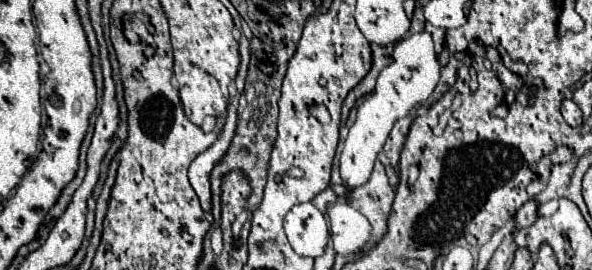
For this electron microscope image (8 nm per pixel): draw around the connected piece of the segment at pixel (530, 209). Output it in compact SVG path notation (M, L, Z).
M526 201L526 203L518 209L518 213L516 213L516 217L514 217L514 219L516 219L516 223L514 223L514 233L530 227L530 225L538 219L536 209L538 209L538 203L536 203L536 201Z

